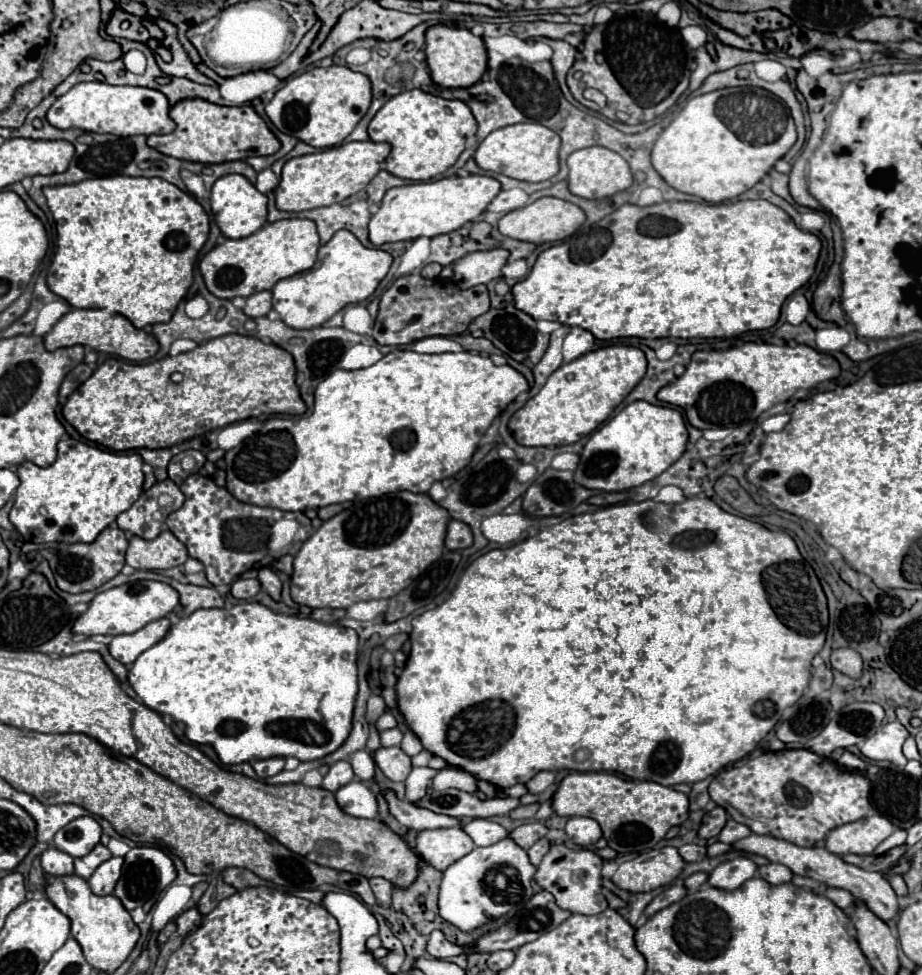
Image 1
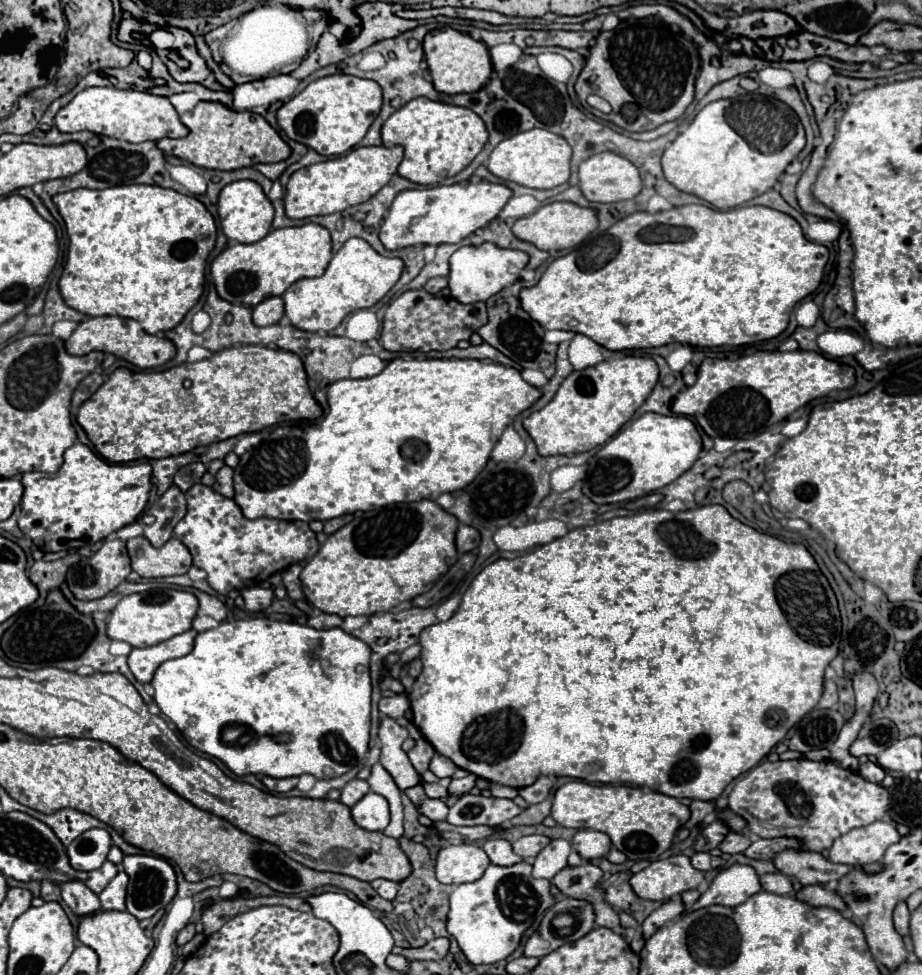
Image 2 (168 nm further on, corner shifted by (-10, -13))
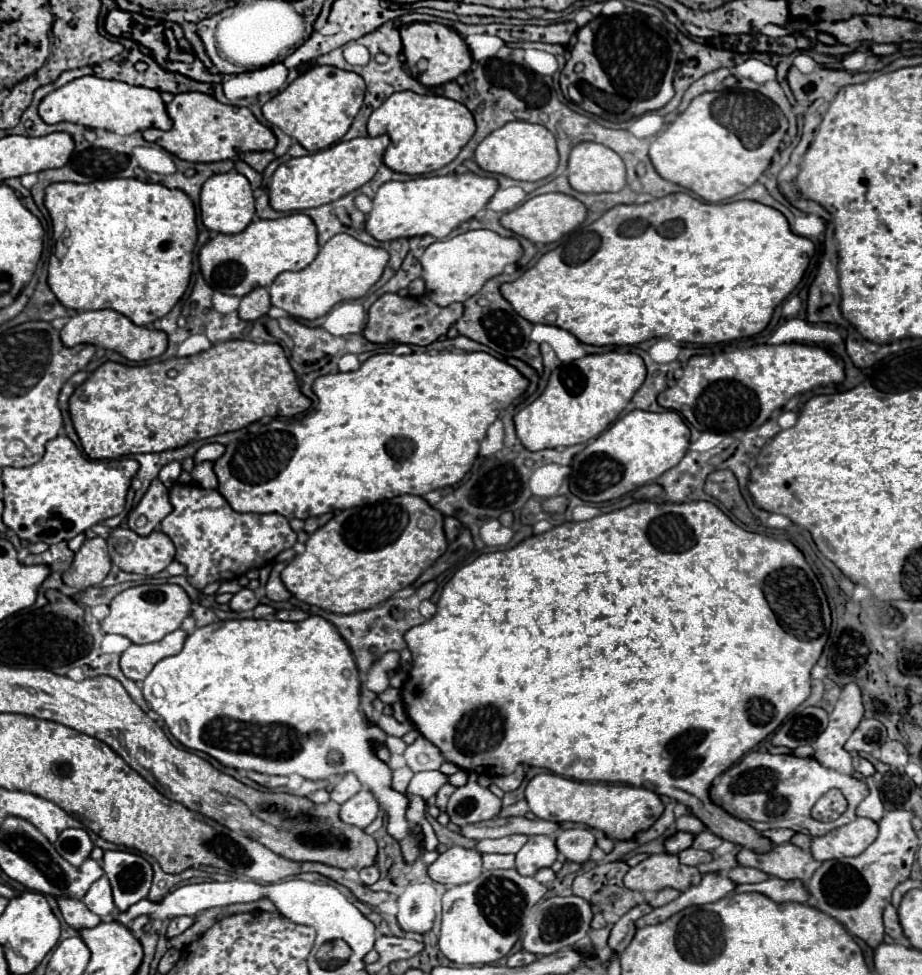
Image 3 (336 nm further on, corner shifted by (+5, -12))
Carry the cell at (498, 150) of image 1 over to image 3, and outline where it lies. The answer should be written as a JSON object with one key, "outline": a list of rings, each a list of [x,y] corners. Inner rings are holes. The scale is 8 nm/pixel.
{"outline":[[[511,121],[501,129],[487,135],[475,151],[475,163],[489,173],[507,175],[515,181],[541,181],[549,177],[557,169],[557,147],[555,137],[543,125],[527,123],[527,121]]]}

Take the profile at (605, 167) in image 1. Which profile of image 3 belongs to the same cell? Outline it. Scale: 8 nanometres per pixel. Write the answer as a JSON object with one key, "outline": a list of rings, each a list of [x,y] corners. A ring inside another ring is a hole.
{"outline":[[[579,143],[571,149],[567,179],[579,193],[617,193],[625,187],[625,163],[605,145]]]}

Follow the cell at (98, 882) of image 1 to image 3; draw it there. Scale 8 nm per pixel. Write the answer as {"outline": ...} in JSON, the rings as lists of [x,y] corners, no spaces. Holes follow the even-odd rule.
{"outline":[[[103,875],[101,879],[97,879],[97,881],[89,887],[87,895],[83,897],[83,903],[85,903],[93,913],[97,913],[101,919],[107,919],[109,915],[113,915],[115,903],[113,903],[109,879],[105,879],[105,875]]]}

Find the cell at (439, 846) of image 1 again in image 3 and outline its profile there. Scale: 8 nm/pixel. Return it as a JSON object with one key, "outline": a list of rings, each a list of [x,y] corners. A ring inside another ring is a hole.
{"outline":[[[449,847],[439,853],[437,861],[427,867],[427,875],[441,885],[455,887],[469,883],[481,875],[481,853],[465,847]]]}

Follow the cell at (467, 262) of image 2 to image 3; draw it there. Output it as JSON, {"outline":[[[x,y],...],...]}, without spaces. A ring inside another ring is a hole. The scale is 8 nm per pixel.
{"outline":[[[487,229],[467,231],[457,237],[435,241],[425,249],[421,257],[421,265],[423,265],[421,277],[427,285],[427,297],[441,307],[447,307],[449,303],[455,303],[455,301],[463,303],[465,299],[481,291],[481,287],[491,277],[501,275],[505,265],[519,261],[521,255],[523,255],[523,249],[517,239],[507,239]]]}

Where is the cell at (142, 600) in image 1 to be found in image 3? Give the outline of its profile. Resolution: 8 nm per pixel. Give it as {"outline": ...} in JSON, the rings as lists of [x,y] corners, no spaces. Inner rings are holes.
{"outline":[[[137,585],[113,597],[109,609],[109,615],[101,621],[105,633],[123,635],[131,643],[153,643],[181,627],[181,621],[191,613],[191,599],[179,585]]]}

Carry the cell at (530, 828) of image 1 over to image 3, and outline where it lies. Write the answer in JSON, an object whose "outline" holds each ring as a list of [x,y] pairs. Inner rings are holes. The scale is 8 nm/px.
{"outline":[[[507,835],[501,839],[481,839],[477,843],[479,853],[517,853],[525,843],[527,835]]]}

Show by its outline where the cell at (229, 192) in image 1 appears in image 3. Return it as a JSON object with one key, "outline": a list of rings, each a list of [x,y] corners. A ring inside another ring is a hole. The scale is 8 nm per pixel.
{"outline":[[[229,171],[229,173],[221,173],[221,175],[213,175],[205,181],[203,189],[201,189],[201,221],[209,231],[215,233],[225,233],[225,235],[235,235],[245,231],[245,227],[253,221],[255,217],[255,199],[253,199],[253,191],[251,185],[247,181],[247,177],[243,177],[237,171]]]}

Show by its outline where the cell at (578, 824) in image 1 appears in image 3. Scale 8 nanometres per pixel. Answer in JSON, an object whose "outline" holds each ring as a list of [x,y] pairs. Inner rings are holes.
{"outline":[[[571,827],[565,829],[557,835],[555,839],[559,853],[563,853],[563,857],[567,861],[575,861],[575,863],[585,863],[591,855],[591,849],[595,847],[595,835],[591,829],[583,829],[583,827]]]}

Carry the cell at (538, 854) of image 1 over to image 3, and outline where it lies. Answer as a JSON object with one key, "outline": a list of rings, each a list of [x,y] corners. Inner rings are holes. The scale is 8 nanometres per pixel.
{"outline":[[[535,835],[529,837],[529,841],[523,845],[523,849],[517,853],[515,869],[521,875],[535,875],[543,867],[551,867],[557,859],[557,845],[547,835]]]}

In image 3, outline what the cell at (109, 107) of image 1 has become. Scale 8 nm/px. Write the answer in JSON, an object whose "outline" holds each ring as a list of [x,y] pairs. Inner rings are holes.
{"outline":[[[93,75],[75,79],[51,91],[39,105],[39,117],[47,125],[67,121],[67,123],[77,123],[77,125],[91,127],[91,129],[113,131],[117,135],[131,135],[135,131],[145,131],[151,127],[169,131],[173,127],[165,111],[165,103],[161,101],[161,95],[155,89],[135,87],[135,85],[127,85],[121,81],[99,79]]]}

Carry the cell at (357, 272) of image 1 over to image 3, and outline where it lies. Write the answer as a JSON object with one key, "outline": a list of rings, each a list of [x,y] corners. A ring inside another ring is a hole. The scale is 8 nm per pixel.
{"outline":[[[347,233],[331,237],[315,257],[315,261],[301,271],[285,271],[277,275],[271,283],[271,305],[287,311],[291,317],[313,321],[331,311],[333,305],[341,301],[361,299],[383,275],[383,269],[389,261],[389,253],[379,247],[365,245]]]}

